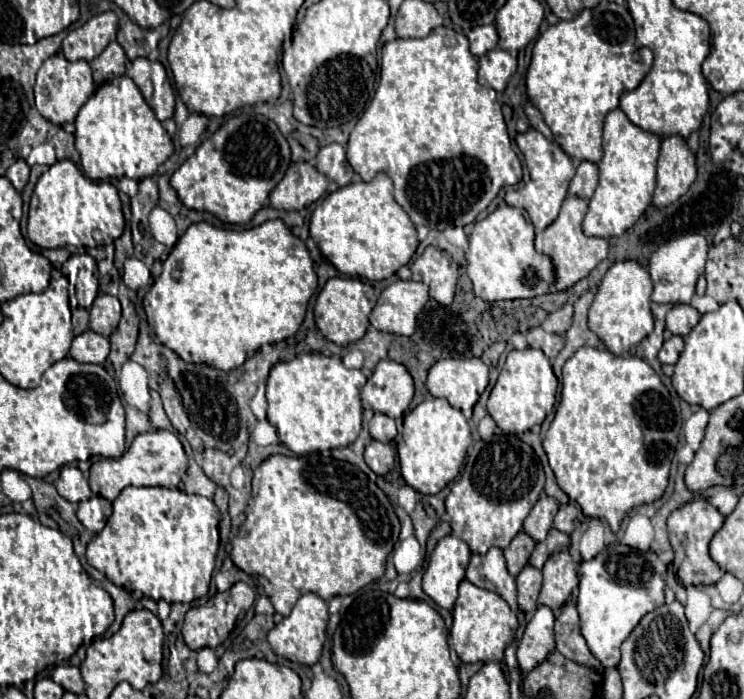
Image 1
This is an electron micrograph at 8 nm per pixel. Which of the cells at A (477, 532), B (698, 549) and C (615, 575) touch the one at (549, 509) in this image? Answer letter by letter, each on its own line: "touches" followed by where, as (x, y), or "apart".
A: touches (530, 511)
B: apart
C: apart

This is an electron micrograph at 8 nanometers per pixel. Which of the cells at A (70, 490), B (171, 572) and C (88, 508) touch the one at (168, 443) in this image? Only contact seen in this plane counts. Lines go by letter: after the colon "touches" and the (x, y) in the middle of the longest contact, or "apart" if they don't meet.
A: touches (89, 485)
B: touches (143, 486)
C: touches (103, 497)

